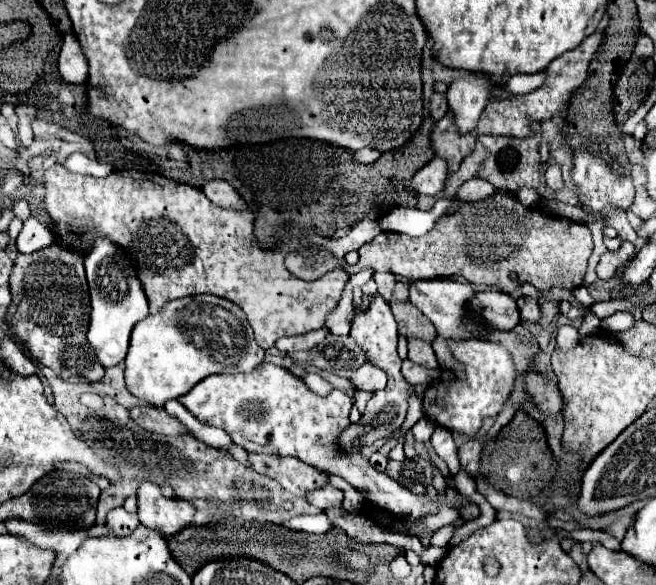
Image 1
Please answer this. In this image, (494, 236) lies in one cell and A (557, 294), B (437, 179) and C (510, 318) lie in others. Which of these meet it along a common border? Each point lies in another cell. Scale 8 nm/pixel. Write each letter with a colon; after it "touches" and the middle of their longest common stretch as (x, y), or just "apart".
A: touches (558, 288)
B: apart
C: touches (502, 291)

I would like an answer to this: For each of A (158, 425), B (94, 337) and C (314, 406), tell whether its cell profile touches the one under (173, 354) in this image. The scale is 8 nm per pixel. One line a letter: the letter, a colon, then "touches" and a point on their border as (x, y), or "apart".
A: touches (155, 404)
B: touches (131, 333)
C: touches (218, 373)

